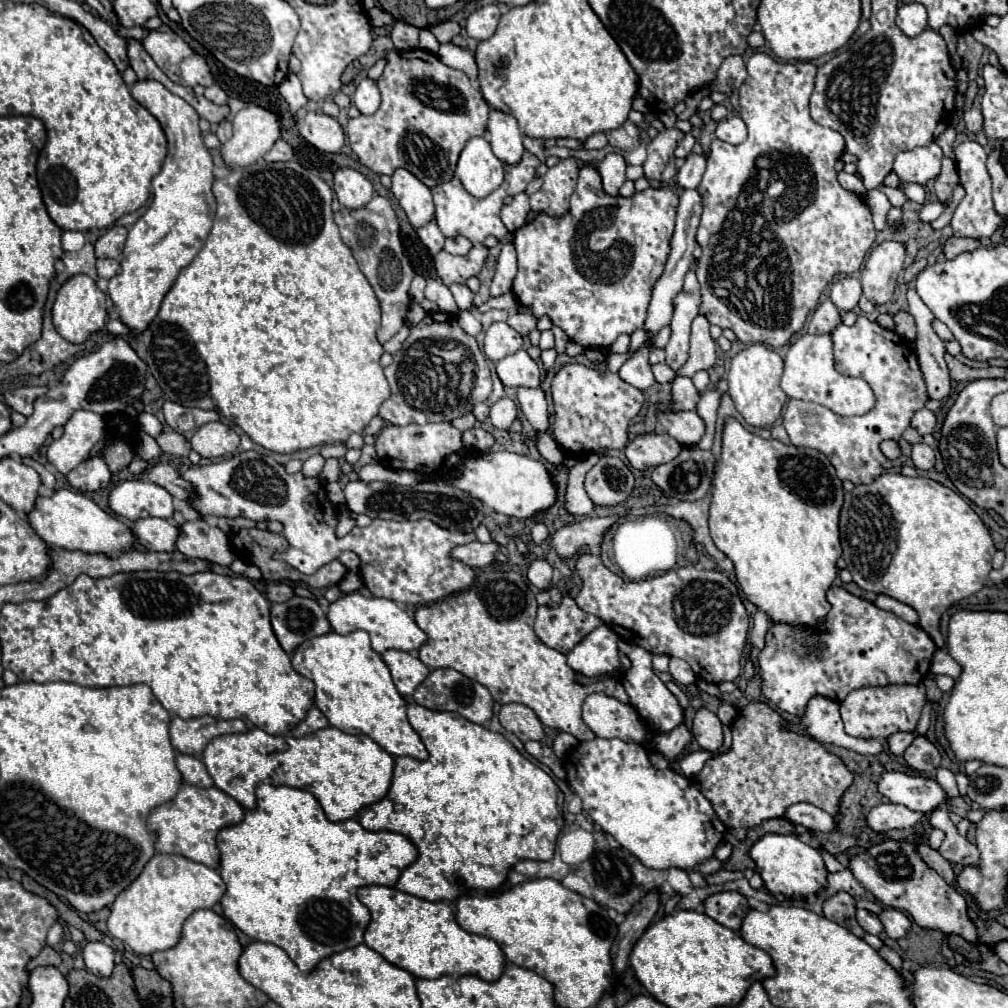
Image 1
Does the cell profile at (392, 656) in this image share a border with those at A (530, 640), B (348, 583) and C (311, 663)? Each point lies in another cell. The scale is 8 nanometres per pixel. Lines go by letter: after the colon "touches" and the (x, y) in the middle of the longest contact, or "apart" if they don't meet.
A: touches (422, 661)
B: apart
C: touches (392, 679)

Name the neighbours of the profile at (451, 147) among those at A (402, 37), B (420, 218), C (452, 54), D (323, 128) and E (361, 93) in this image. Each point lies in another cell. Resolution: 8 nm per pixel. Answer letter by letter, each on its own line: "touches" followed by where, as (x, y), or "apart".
A: touches (406, 49)
B: touches (413, 175)
C: touches (458, 69)
D: touches (345, 136)
E: touches (379, 104)

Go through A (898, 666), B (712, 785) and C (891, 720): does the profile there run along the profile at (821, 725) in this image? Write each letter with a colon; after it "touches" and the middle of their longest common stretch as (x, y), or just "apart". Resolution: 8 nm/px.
A: touches (813, 697)
B: touches (802, 733)
C: touches (853, 735)

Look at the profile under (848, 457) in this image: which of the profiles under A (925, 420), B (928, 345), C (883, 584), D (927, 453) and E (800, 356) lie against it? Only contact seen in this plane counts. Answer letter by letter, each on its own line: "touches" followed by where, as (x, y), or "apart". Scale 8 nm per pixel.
A: touches (915, 413)
B: touches (921, 373)
C: touches (878, 477)
D: touches (910, 453)
E: touches (842, 374)

